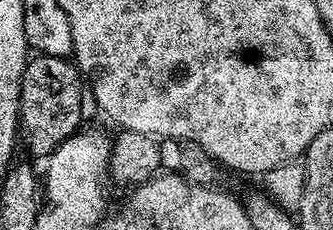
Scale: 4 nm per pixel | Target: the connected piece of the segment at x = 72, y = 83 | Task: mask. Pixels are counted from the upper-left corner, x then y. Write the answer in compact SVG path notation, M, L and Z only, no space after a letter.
M35 55L23 72L19 87L19 133L32 158L46 159L65 139L80 132L85 82L74 62L65 57Z

